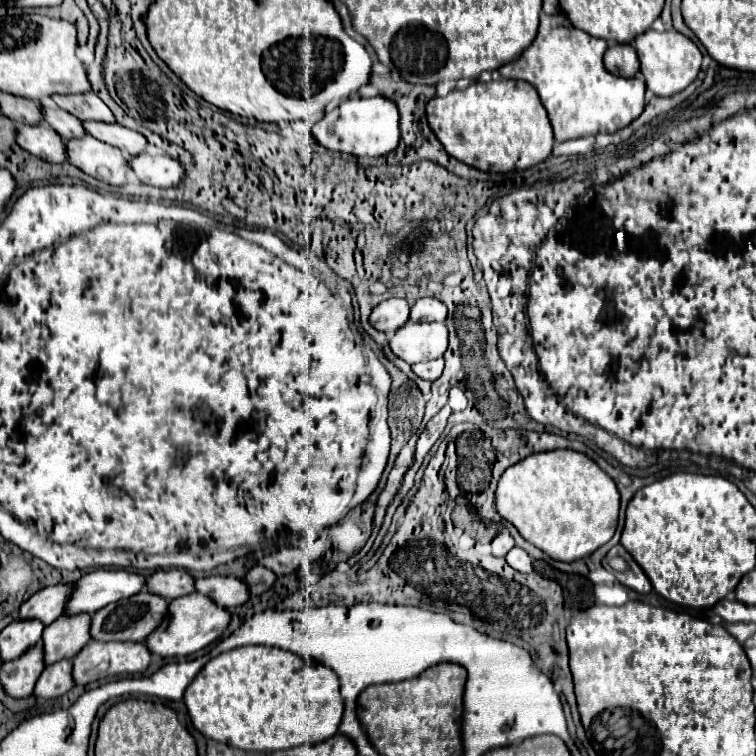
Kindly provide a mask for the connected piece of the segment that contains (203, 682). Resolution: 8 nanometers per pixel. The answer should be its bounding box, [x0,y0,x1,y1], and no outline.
[184,646,344,752]

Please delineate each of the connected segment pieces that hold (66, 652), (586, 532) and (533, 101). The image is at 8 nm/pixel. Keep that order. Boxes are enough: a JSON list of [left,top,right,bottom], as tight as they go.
[[44,616,90,664],[496,450,620,562],[426,78,554,172]]

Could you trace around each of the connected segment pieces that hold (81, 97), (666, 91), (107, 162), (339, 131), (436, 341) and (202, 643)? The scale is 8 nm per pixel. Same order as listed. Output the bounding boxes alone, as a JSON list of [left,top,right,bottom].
[[50,94,114,122],[634,30,702,96],[64,136,130,186],[312,96,400,156],[390,322,448,364],[146,594,230,658]]

